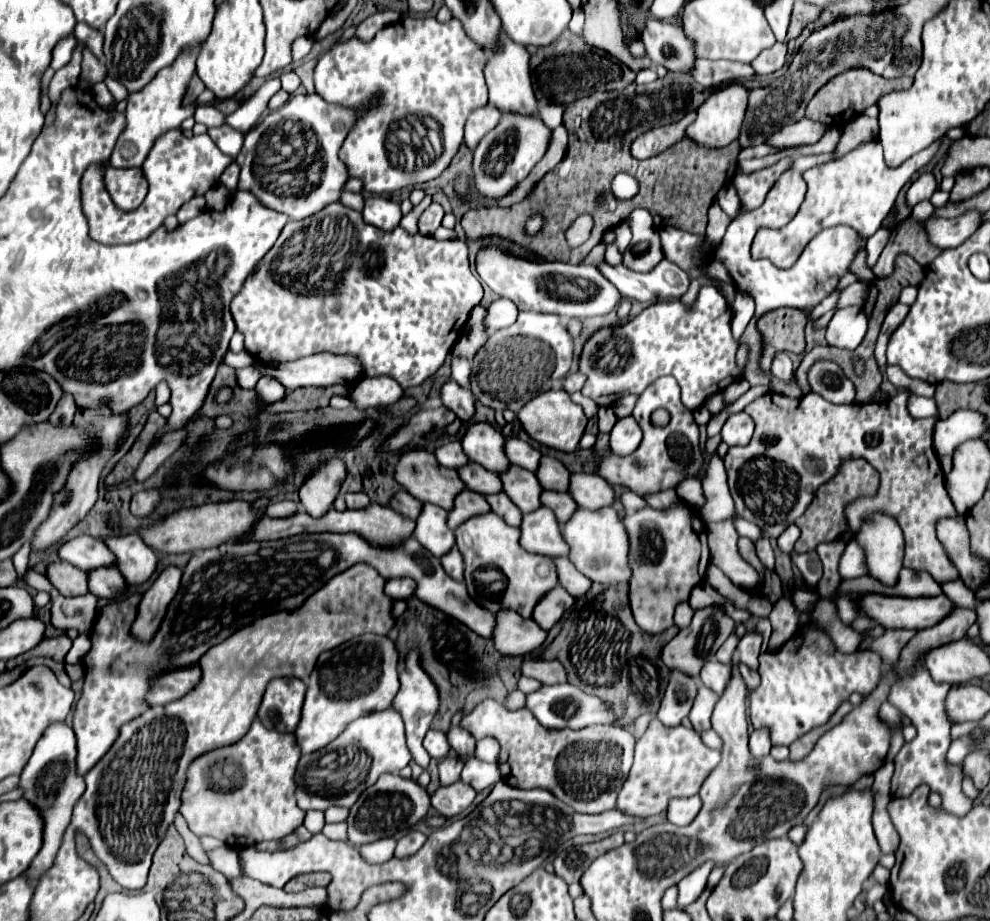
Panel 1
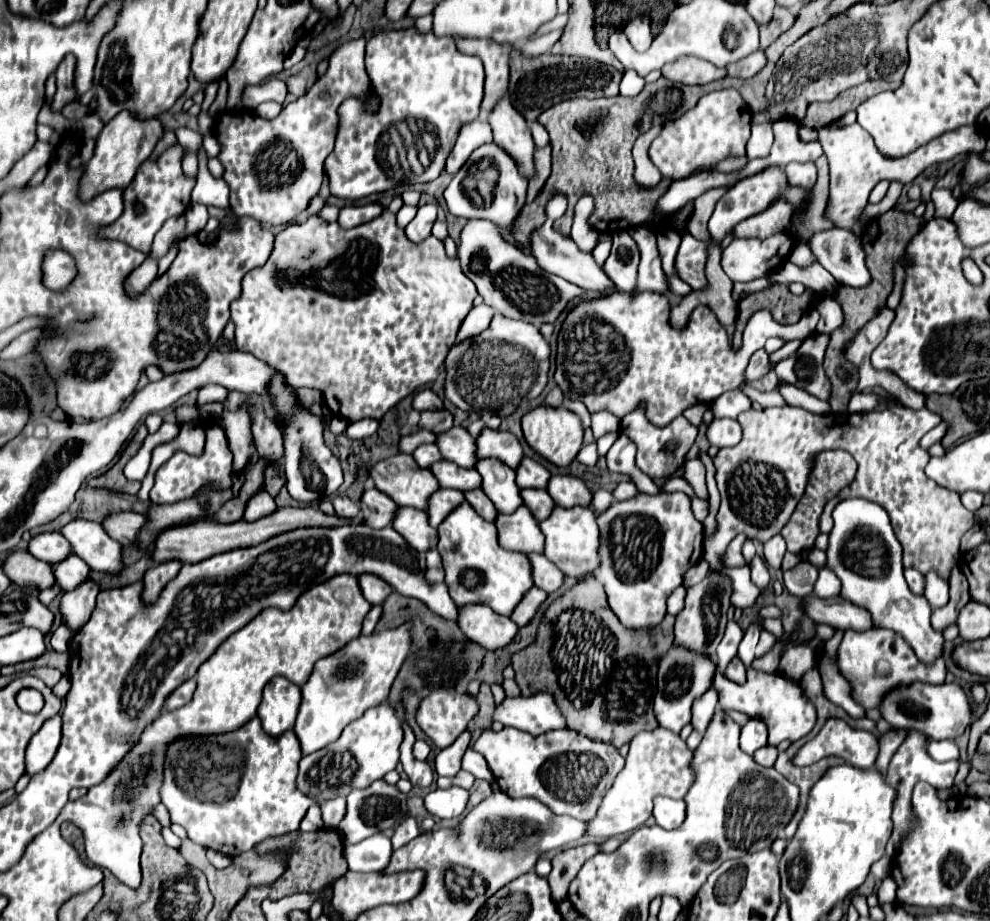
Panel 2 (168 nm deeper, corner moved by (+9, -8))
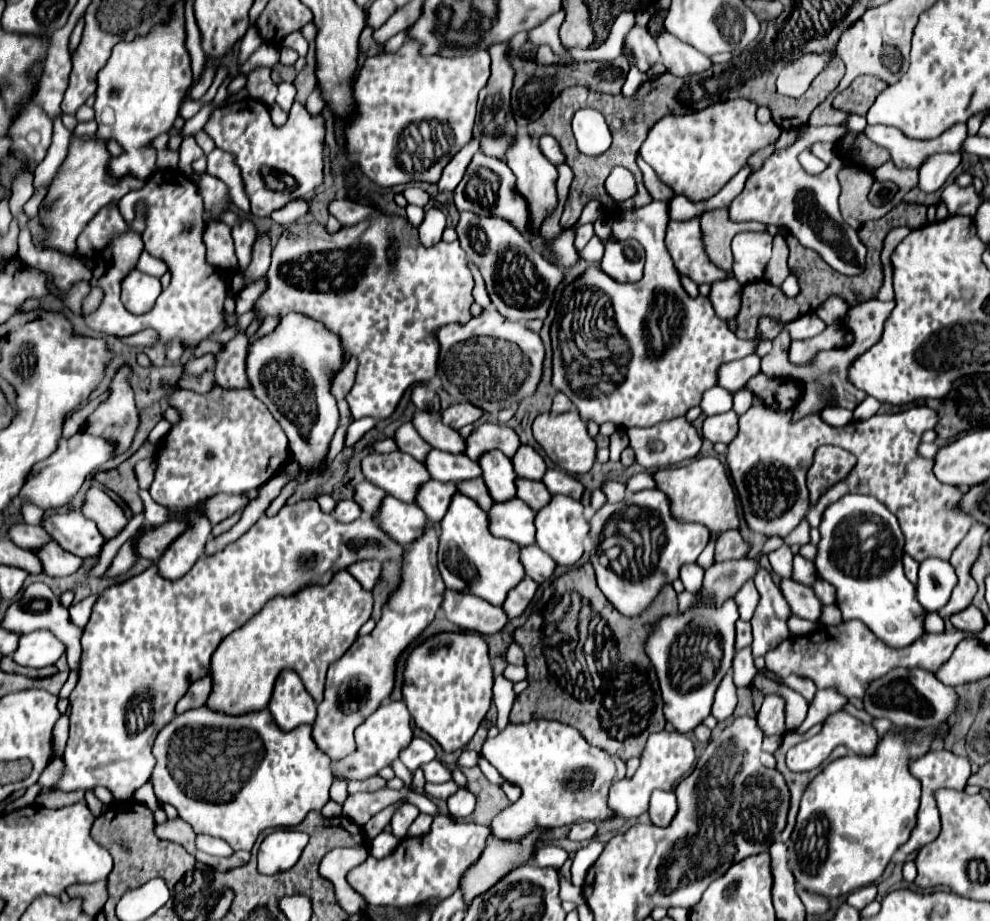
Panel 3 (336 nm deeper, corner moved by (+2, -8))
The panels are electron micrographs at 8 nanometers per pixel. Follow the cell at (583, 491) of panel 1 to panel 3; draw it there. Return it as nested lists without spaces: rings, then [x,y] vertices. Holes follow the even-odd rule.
[[[548,469],[546,471],[546,477],[542,479],[542,483],[548,487],[548,491],[552,495],[568,495],[572,499],[582,499],[582,493],[584,493],[584,487],[578,479],[574,479],[572,475],[564,473],[562,469]]]

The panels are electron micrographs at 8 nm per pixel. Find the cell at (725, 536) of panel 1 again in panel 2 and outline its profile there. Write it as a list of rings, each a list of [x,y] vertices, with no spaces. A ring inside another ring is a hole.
[[[895,405],[885,411],[845,415],[815,415],[801,407],[767,407],[763,411],[749,409],[741,413],[737,421],[743,427],[741,443],[721,449],[713,459],[717,469],[717,487],[721,493],[721,509],[717,513],[717,533],[703,545],[703,559],[709,567],[731,577],[731,603],[735,607],[745,609],[753,605],[759,591],[751,583],[748,565],[737,568],[719,565],[723,551],[739,533],[757,537],[761,543],[775,537],[793,515],[795,505],[805,491],[813,455],[825,449],[849,451],[859,469],[851,485],[843,487],[831,501],[827,501],[819,521],[819,549],[827,549],[827,535],[833,527],[831,511],[835,505],[859,495],[879,503],[889,513],[895,535],[903,545],[903,567],[913,567],[921,573],[935,569],[943,579],[949,579],[951,569],[957,565],[955,555],[959,553],[959,541],[963,533],[973,527],[973,513],[961,505],[959,493],[937,485],[925,475],[929,453],[919,447],[919,439],[931,427],[941,423],[939,415],[929,409],[911,411],[903,405]]]

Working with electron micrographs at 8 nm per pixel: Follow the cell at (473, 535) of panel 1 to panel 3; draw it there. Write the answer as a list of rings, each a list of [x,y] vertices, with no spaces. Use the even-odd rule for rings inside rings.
[[[456,493],[440,523],[440,551],[438,569],[448,589],[460,593],[474,593],[488,603],[502,607],[510,589],[524,579],[520,563],[520,547],[512,541],[498,539],[488,529],[488,515],[466,495]]]

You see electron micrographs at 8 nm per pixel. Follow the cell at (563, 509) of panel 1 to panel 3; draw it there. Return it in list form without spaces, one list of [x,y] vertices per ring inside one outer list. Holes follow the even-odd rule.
[[[520,479],[518,481],[518,497],[534,511],[546,507],[552,499],[552,495],[548,493],[546,485],[544,483],[538,483],[538,481],[526,481],[526,479]]]

